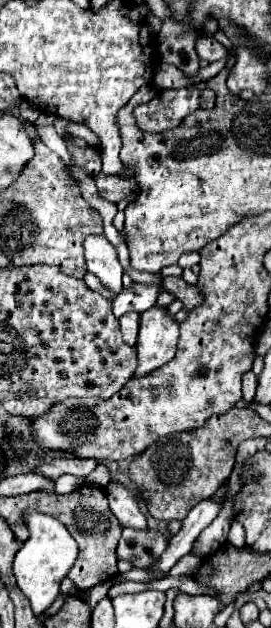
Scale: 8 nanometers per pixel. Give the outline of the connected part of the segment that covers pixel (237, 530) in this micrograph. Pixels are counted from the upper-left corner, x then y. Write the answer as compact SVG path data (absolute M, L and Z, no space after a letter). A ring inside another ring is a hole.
M237 520L233 522L233 526L231 526L231 530L229 530L229 542L231 542L233 546L237 546L237 548L245 546L245 531Z

